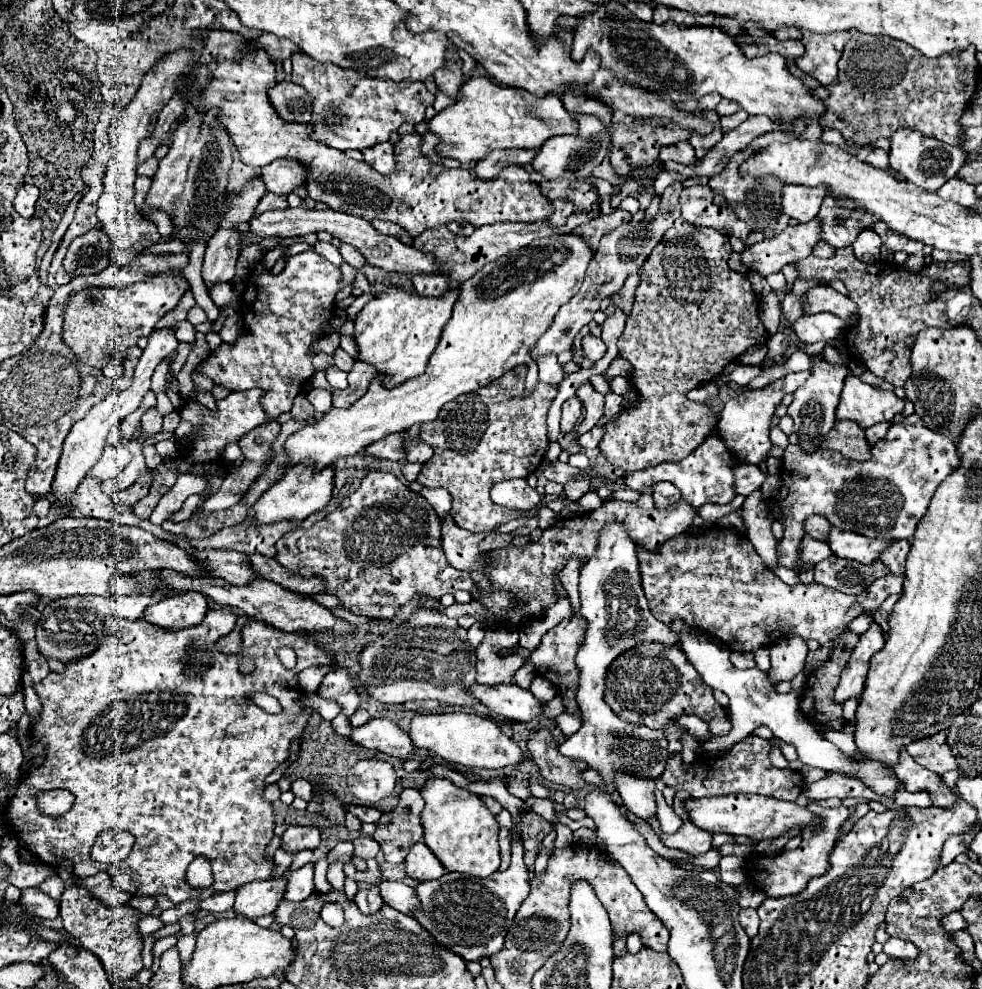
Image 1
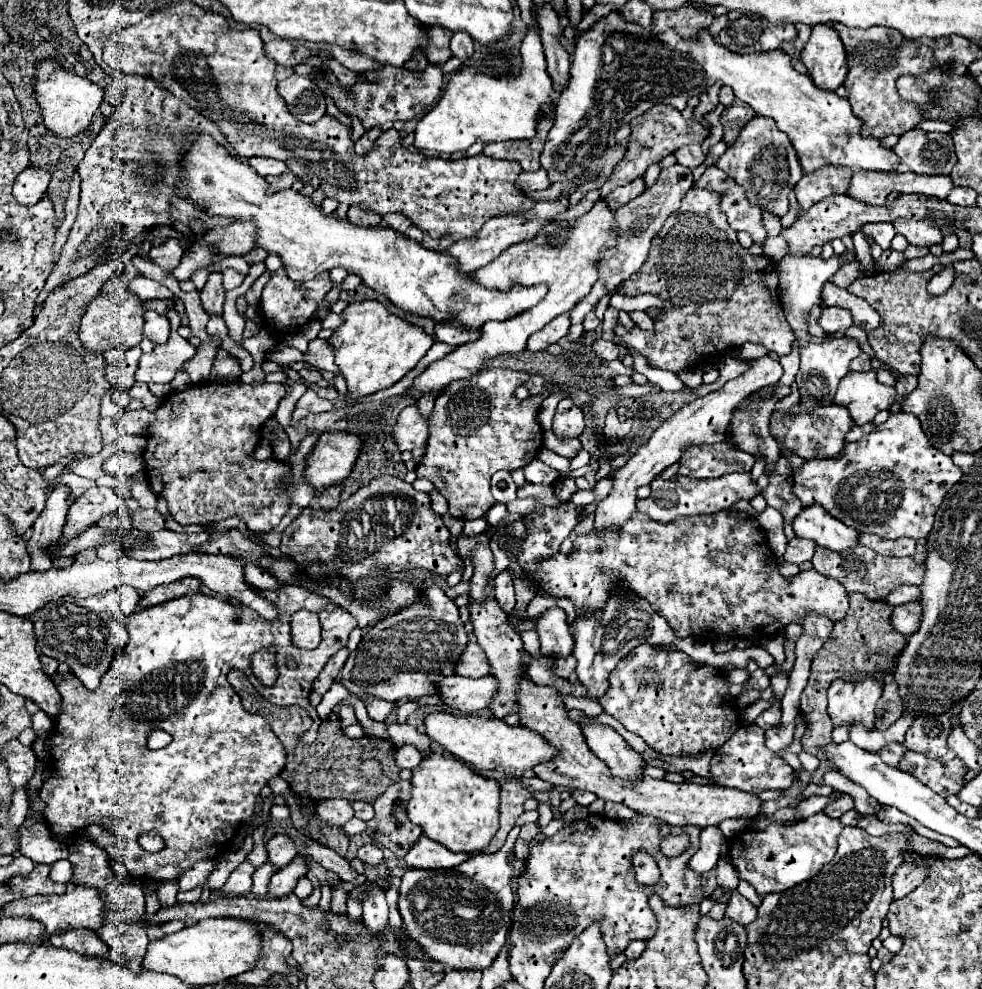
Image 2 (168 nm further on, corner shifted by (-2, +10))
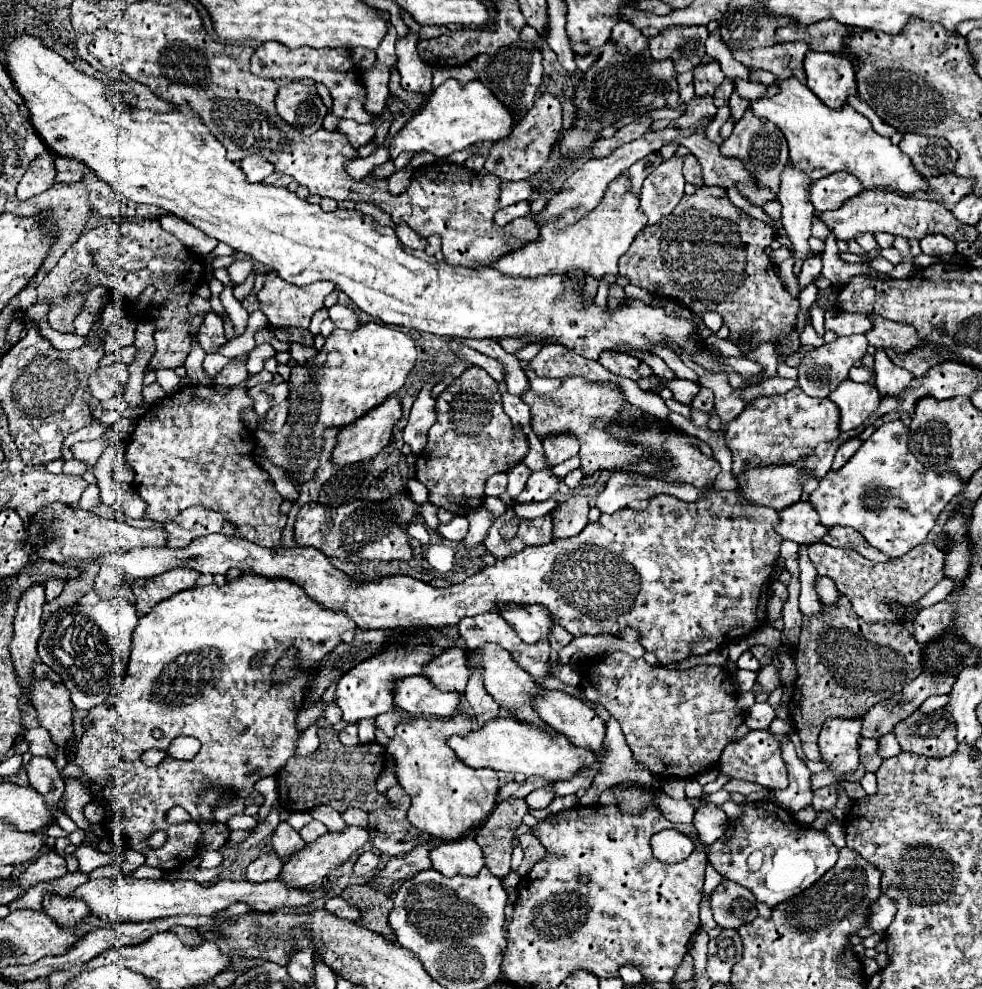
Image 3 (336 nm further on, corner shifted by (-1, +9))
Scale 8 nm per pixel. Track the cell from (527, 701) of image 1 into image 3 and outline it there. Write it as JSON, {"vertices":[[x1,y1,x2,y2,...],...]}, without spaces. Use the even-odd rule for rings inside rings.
{"vertices":[[423,675,405,677,395,683,395,705,409,715,433,715,433,717,453,717,459,713,463,693,443,693,435,689,431,681]]}

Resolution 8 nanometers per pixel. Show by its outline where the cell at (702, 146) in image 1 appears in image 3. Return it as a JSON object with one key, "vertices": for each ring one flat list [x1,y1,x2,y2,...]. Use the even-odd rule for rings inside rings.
{"vertices":[[713,61,713,63,709,63,709,65,699,65,699,67,695,67,693,75,695,75,693,83,695,83,695,93,697,93,697,97,713,95,715,89,719,87,719,83,725,81,725,75,723,75,723,71,721,71,721,67,719,67,717,61]]}

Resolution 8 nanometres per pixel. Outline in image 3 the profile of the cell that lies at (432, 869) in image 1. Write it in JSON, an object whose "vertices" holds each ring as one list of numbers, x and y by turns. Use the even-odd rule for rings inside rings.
{"vertices":[[465,837,455,843,441,843,429,851,431,869,451,875,477,875,485,865,481,847,473,837]]}

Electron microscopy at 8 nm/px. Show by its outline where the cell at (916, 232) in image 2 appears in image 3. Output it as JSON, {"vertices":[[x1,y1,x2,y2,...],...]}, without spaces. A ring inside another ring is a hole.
{"vertices":[[935,233,931,237,923,237,921,251,925,255,937,255,937,257,941,257,941,255,953,253,955,251,955,243,949,237,943,237,941,233]]}

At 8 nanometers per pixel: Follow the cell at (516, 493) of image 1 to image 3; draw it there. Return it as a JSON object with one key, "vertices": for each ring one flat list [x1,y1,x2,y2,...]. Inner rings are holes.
{"vertices":[[495,473,485,483,485,493,493,495,493,497,503,495,505,489,507,489,507,473]]}

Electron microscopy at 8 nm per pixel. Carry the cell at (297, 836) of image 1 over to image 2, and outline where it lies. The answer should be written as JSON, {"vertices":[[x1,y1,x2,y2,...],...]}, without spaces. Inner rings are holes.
{"vertices":[[276,834,266,842,266,852,268,862,274,866,274,870,280,870,292,862,292,858,298,854,298,848,288,836]]}

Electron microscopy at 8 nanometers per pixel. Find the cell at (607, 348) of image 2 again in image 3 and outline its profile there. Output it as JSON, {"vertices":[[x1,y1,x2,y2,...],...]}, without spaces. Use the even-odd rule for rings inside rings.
{"vertices":[[601,353,599,363,607,371,611,371,615,375,621,375,621,377,629,377,633,381,637,381,639,377,653,375,653,371,651,371,651,367,647,363,643,363,637,357,625,355,625,353]]}

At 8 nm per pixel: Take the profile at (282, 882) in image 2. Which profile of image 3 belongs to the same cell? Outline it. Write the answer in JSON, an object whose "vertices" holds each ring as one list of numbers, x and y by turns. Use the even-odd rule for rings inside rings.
{"vertices":[[349,827,343,833,327,833,321,839,317,839,315,843,307,843,297,855,293,855,289,859,289,863,283,867,281,871,281,881,287,881,287,885,313,885,317,881,321,881,325,875,329,875,337,865,345,863,345,859,349,855,353,855,361,845,365,845,365,841,369,839,367,829,363,827]]}

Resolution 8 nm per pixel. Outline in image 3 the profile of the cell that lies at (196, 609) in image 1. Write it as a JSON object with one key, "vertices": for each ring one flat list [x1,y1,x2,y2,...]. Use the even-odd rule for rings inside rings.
{"vertices":[[179,567,167,573,157,575,153,581,143,579,143,581,135,581,131,585,133,593,135,593,135,607,139,613,149,613,153,609,153,605,165,601,167,597,191,589,195,587,195,581,201,573,195,573,193,569,187,567]]}

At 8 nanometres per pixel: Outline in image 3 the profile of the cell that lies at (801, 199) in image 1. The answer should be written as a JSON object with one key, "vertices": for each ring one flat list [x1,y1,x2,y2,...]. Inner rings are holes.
{"vertices":[[831,173,831,177,823,177,811,183,811,203,817,211,837,209,843,201,863,191,857,177,851,173]]}

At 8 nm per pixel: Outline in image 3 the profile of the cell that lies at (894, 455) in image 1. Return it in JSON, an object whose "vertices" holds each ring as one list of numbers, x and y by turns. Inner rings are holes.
{"vertices":[[901,419,883,423,841,469,831,469,819,479,819,487,809,501,825,527,853,527,869,545,889,557,901,557,915,545,925,543,939,513,965,483,955,473,941,477,941,473,921,465,909,451,907,437,909,427]]}

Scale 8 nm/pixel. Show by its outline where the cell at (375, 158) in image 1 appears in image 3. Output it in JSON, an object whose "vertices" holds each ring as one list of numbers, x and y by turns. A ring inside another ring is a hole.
{"vertices":[[377,117,375,123,367,123,367,125,359,125,359,123,351,121,351,119,341,119,337,131,345,133,355,149,361,149,375,137,375,131,377,131,377,127,381,123,383,123,383,117]]}

